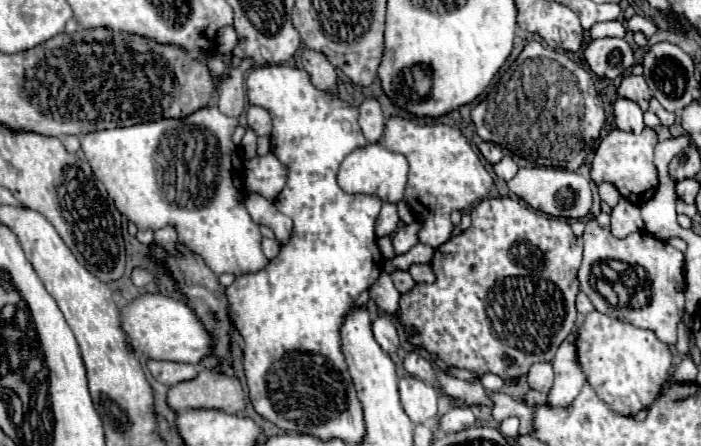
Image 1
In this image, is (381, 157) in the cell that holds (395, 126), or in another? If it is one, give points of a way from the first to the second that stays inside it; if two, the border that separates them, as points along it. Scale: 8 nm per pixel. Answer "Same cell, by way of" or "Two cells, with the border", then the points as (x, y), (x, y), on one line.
Two cells, with the border (381, 142), (390, 151), (402, 153), (408, 160), (409, 173), (404, 198)

